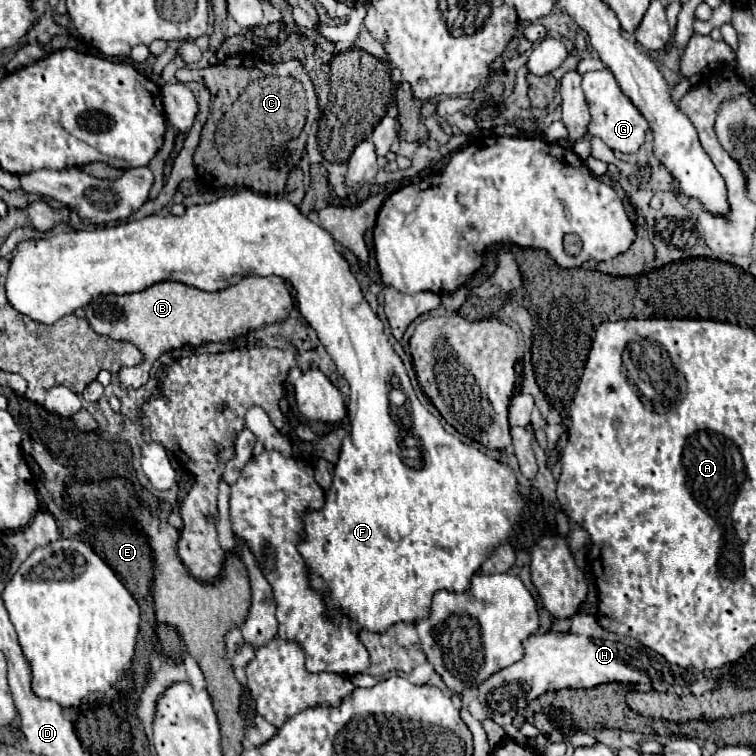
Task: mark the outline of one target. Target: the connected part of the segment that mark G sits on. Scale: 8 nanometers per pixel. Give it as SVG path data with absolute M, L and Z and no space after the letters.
M593 70L587 72L583 76L583 92L587 98L587 106L589 106L589 114L591 114L591 122L587 126L587 132L581 140L577 140L573 144L573 152L585 160L589 156L589 144L591 138L601 138L613 152L621 152L621 154L635 154L643 140L645 134L649 130L647 120L637 112L637 108L631 104L631 100L621 92L621 88L617 86L613 74L609 70Z

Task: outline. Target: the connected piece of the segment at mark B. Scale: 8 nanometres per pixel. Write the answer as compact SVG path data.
M247 276L239 284L221 292L203 292L181 282L159 282L133 294L99 296L85 308L85 312L91 328L97 334L113 340L127 340L143 352L145 362L141 366L122 367L119 370L121 386L129 390L141 388L147 382L151 364L165 352L177 350L183 344L201 346L205 342L225 342L243 336L249 330L265 324L283 322L291 308L293 298L279 276Z

